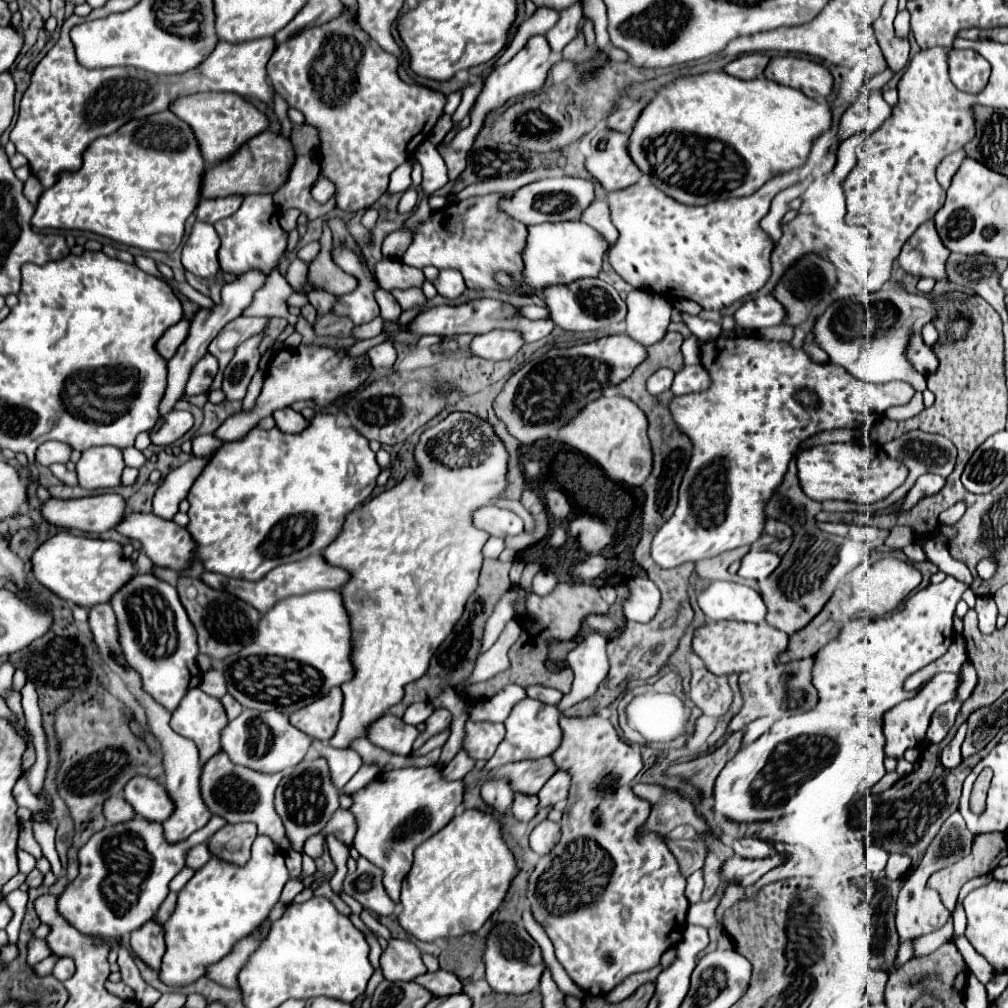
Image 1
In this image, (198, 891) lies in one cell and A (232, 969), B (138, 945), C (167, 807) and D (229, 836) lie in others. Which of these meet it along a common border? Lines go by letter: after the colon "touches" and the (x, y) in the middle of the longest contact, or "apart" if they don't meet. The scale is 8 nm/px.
A: touches (241, 937)
B: touches (165, 946)
C: apart
D: touches (236, 863)

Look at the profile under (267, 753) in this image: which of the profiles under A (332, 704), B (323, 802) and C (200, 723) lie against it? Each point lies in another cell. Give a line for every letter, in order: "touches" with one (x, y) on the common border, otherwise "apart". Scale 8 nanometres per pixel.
A: touches (299, 729)
B: touches (299, 762)
C: touches (219, 735)

